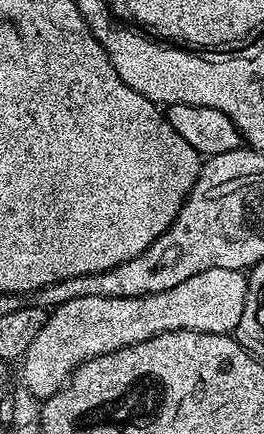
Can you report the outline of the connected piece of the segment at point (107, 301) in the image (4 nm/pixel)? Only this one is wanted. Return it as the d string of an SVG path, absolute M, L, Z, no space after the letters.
M207 269L195 273L195 277L187 277L187 281L175 285L175 289L163 289L150 295L75 297L46 314L43 329L35 333L35 341L31 341L23 356L21 379L37 401L44 401L69 380L79 364L97 355L142 343L164 331L230 334L239 317L243 317L248 284L245 271Z

